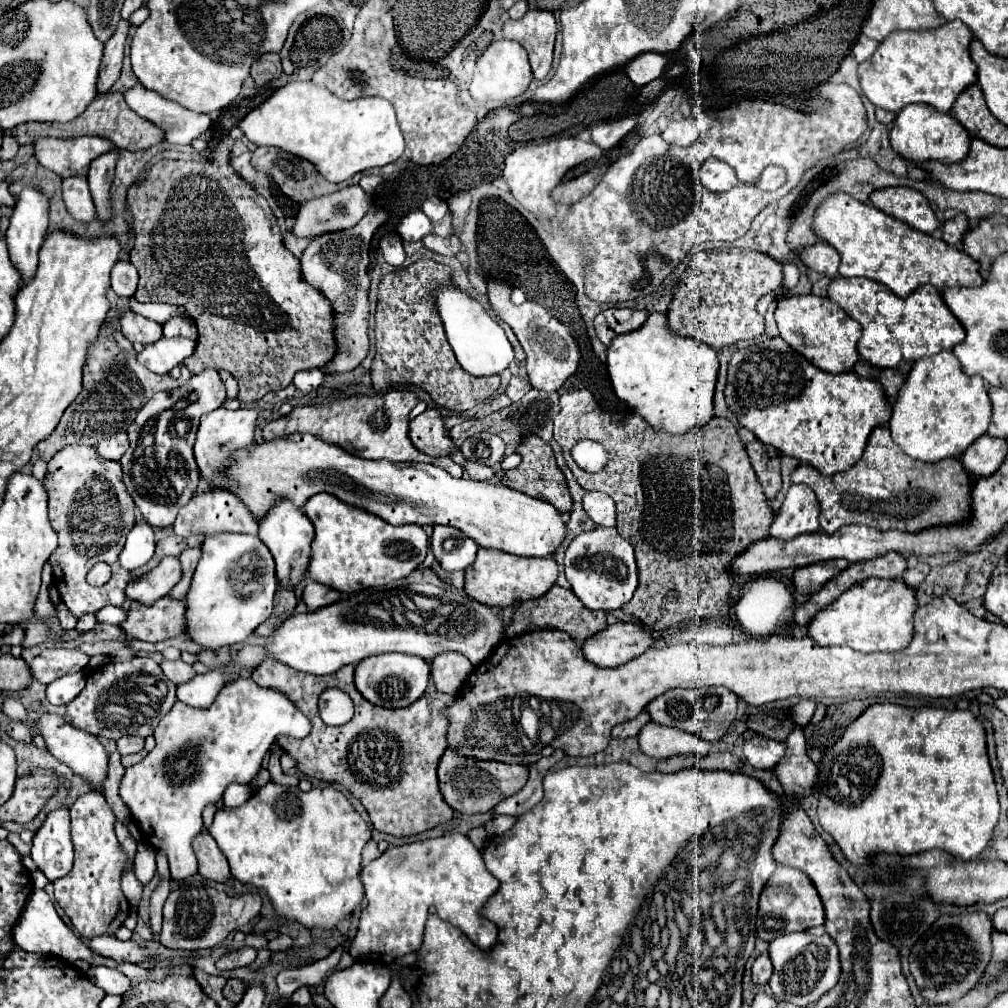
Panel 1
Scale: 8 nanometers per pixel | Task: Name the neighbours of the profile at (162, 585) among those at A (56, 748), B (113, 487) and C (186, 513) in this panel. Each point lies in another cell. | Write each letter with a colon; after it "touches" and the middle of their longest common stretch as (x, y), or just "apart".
A: apart
B: touches (147, 572)
C: apart

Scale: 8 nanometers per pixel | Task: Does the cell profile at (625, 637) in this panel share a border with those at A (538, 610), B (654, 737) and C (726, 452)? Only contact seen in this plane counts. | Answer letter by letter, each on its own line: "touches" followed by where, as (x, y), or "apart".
A: touches (596, 633)
B: apart
C: touches (645, 626)

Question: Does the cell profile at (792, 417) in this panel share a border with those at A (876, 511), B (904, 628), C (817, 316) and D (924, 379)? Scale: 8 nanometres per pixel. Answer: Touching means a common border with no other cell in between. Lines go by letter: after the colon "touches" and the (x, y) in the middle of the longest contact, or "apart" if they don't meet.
A: touches (852, 465)
B: apart
C: touches (809, 361)
D: touches (890, 415)

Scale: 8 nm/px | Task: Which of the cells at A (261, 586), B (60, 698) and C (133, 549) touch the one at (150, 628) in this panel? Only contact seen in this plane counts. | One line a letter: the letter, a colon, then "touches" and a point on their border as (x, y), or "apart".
A: touches (184, 617)
B: apart
C: apart

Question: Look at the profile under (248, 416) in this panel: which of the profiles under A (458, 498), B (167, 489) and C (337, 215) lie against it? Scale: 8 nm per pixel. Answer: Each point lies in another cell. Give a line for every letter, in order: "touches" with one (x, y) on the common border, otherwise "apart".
A: touches (229, 460)
B: touches (195, 438)
C: apart

